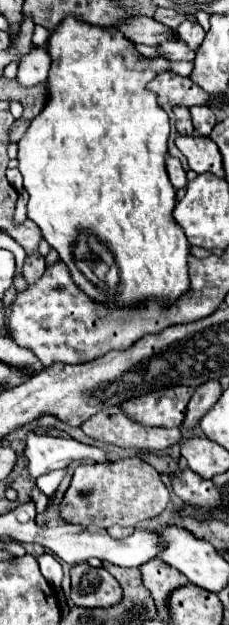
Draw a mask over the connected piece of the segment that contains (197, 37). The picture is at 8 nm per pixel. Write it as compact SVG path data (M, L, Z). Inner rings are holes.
M185 21L185 23L181 23L179 29L177 29L177 37L179 37L189 49L197 51L199 45L203 43L203 39L205 39L205 31L203 31L203 27L201 27L199 23Z

